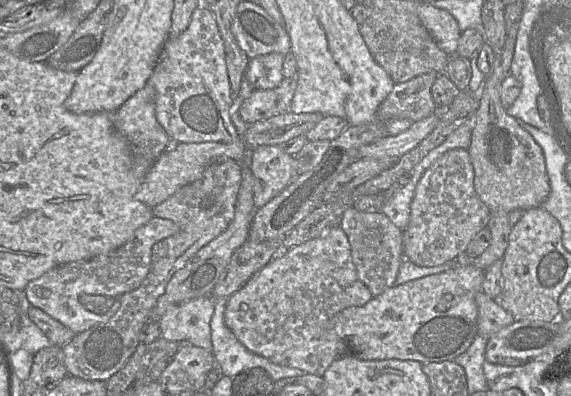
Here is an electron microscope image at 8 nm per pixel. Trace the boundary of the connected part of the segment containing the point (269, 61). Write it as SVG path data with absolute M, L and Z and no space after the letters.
M269 53L249 59L245 70L245 78L254 90L275 89L283 80L282 67L284 56Z

